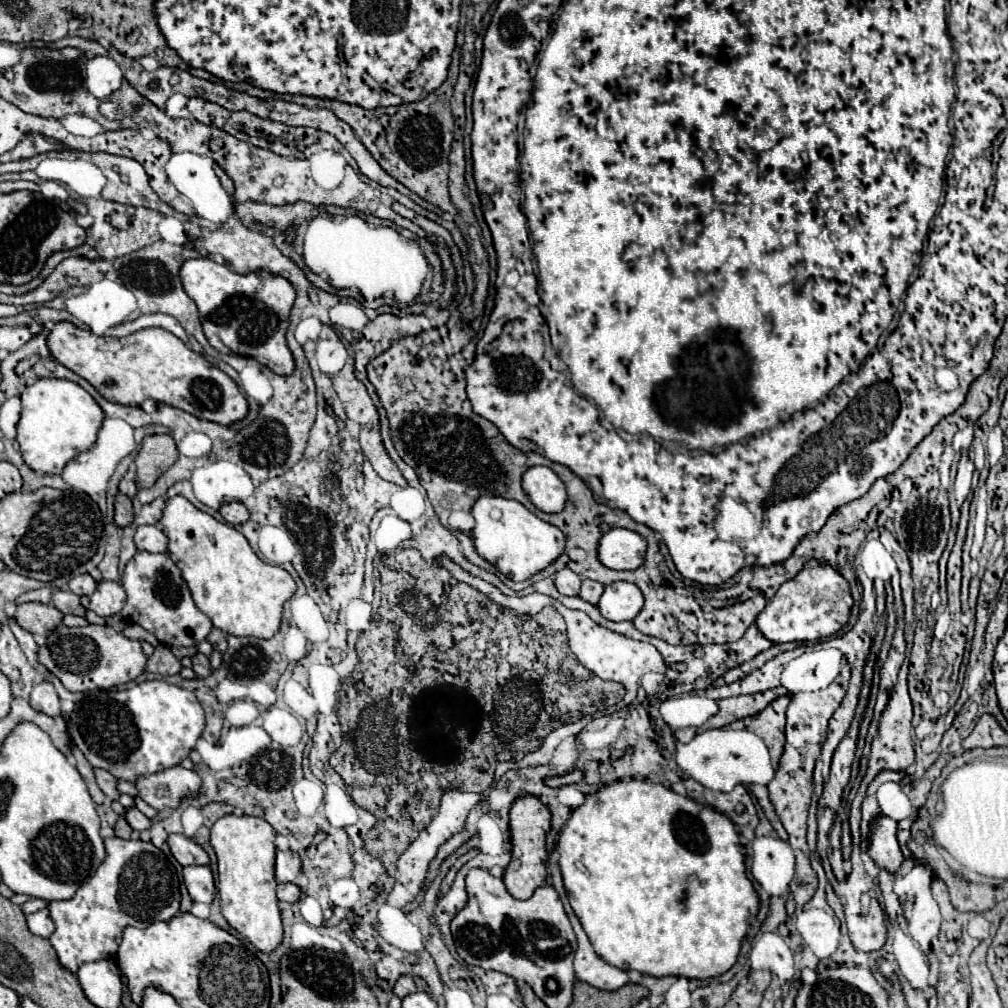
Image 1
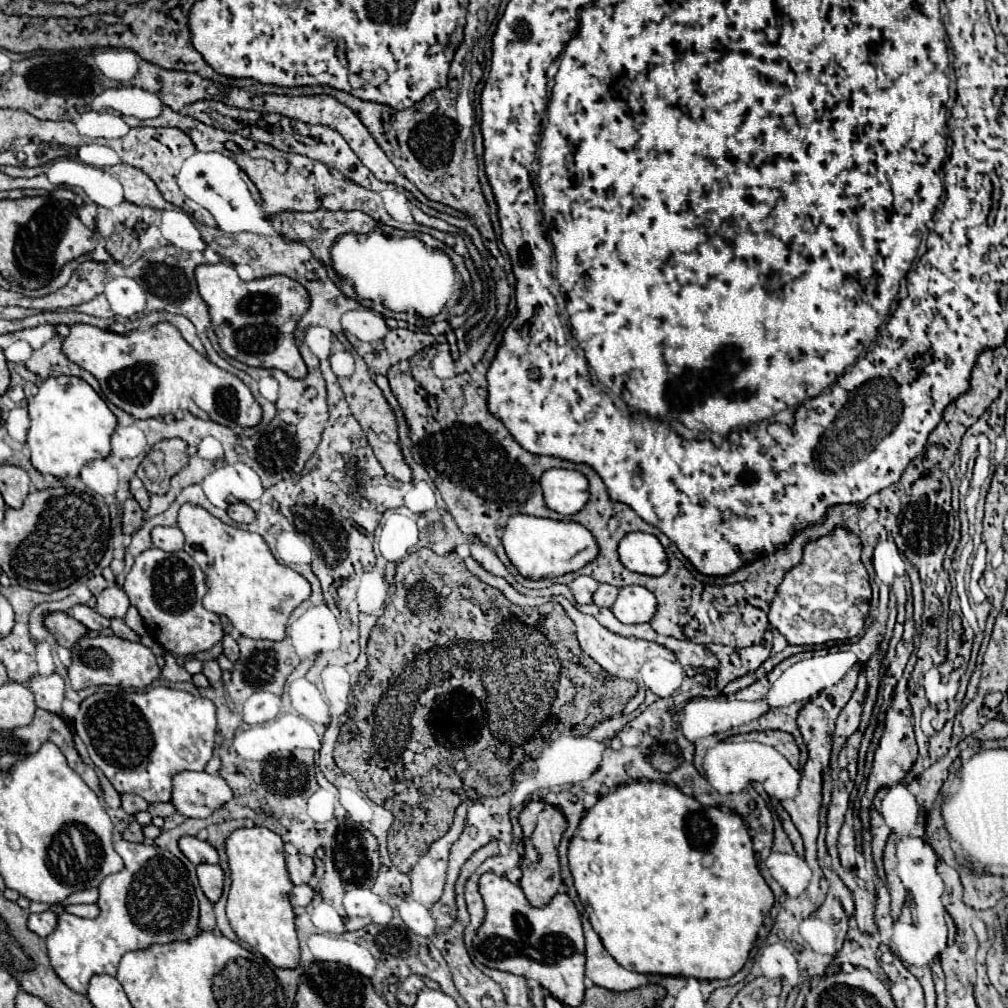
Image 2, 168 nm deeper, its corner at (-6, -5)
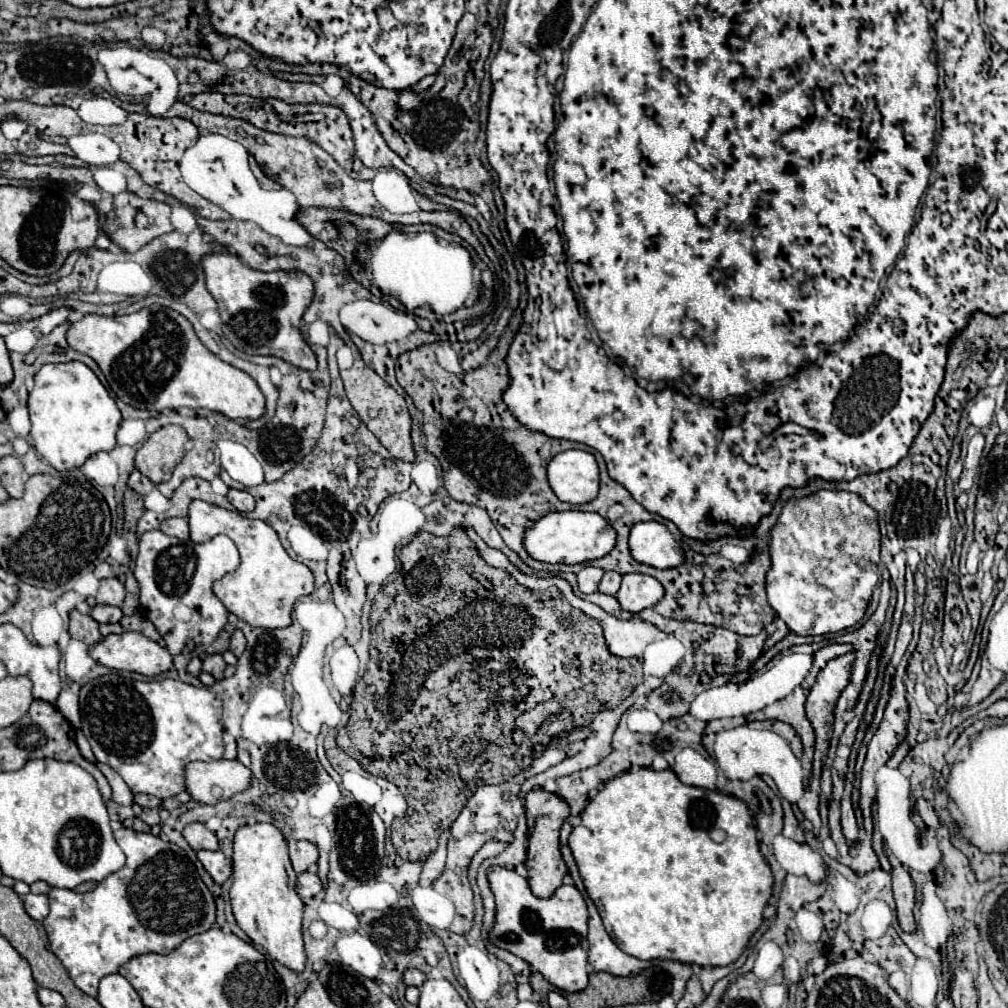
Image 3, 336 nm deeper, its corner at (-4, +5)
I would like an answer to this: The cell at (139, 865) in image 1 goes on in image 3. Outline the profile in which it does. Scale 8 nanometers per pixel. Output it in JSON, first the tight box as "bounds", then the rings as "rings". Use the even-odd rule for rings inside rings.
{"bounds":[43,829,215,997],"rings":[[[133,829],[115,831],[115,841],[127,855],[127,863],[123,869],[109,875],[105,881],[97,883],[93,891],[75,893],[71,889],[53,887],[49,891],[51,911],[43,919],[43,927],[47,931],[51,951],[61,959],[63,967],[69,971],[73,983],[95,997],[99,981],[105,975],[117,973],[123,963],[143,953],[159,953],[167,955],[177,949],[185,939],[205,933],[215,925],[215,897],[199,877],[195,865],[187,859],[185,851],[175,843],[163,841],[151,833],[137,833]]]}

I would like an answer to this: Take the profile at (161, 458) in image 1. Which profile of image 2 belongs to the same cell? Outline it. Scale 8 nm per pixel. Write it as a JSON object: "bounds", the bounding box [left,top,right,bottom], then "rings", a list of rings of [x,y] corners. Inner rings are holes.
{"bounds":[137,439,187,495],"rings":[[[163,439],[151,447],[137,469],[149,493],[163,495],[169,489],[169,479],[187,465],[187,443],[183,439]]]}

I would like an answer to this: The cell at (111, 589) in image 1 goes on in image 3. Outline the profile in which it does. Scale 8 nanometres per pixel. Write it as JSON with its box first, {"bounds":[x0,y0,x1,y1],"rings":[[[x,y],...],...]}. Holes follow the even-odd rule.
{"bounds":[97,579,125,605],"rings":[[[101,579],[99,581],[99,593],[97,593],[97,603],[103,605],[121,605],[125,599],[125,587],[119,579]]]}

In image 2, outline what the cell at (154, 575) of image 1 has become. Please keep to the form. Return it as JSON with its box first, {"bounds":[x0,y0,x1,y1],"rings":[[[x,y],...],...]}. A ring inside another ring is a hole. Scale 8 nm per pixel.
{"bounds":[123,547,223,655],"rings":[[[155,547],[143,551],[127,573],[123,589],[131,605],[137,607],[139,615],[143,617],[149,635],[169,653],[191,655],[207,651],[223,639],[219,617],[211,611],[205,611],[201,605],[201,599],[207,591],[205,575],[185,551],[165,553]]]}

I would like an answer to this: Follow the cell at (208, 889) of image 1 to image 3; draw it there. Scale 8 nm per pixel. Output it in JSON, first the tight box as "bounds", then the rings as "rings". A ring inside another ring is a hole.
{"bounds":[197,849,231,885],"rings":[[[201,849],[201,851],[197,851],[197,857],[217,885],[223,885],[225,879],[231,875],[231,863],[225,859],[225,855],[221,851]]]}

